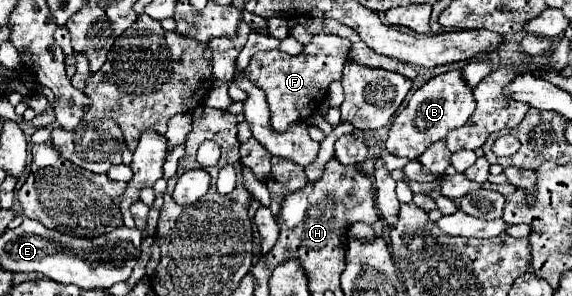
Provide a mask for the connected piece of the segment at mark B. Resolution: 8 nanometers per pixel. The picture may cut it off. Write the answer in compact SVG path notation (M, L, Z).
M451 70L445 74L439 74L425 82L411 98L405 110L393 120L389 138L385 142L387 152L393 156L405 156L409 160L419 158L427 146L435 144L437 140L443 140L449 130L455 130L471 118L475 110L475 98L471 86L463 80L459 70Z

